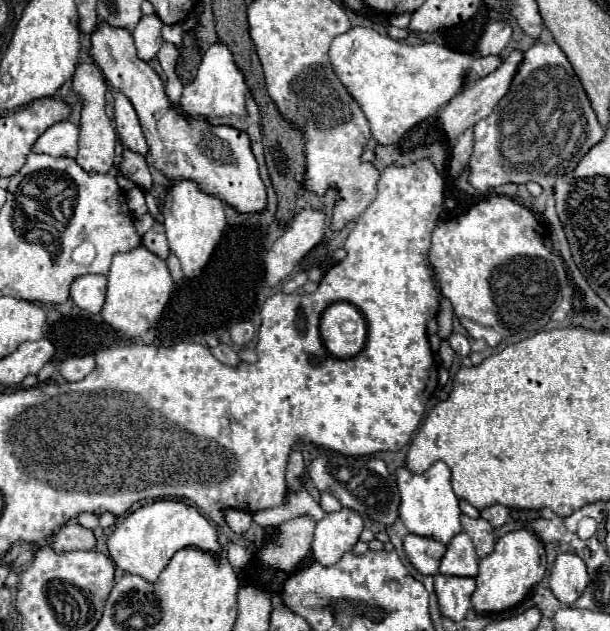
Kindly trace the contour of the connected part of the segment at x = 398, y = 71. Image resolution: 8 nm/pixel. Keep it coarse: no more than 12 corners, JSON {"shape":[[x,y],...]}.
{"shape":[[367,27],[329,57],[381,147],[503,63]]}

